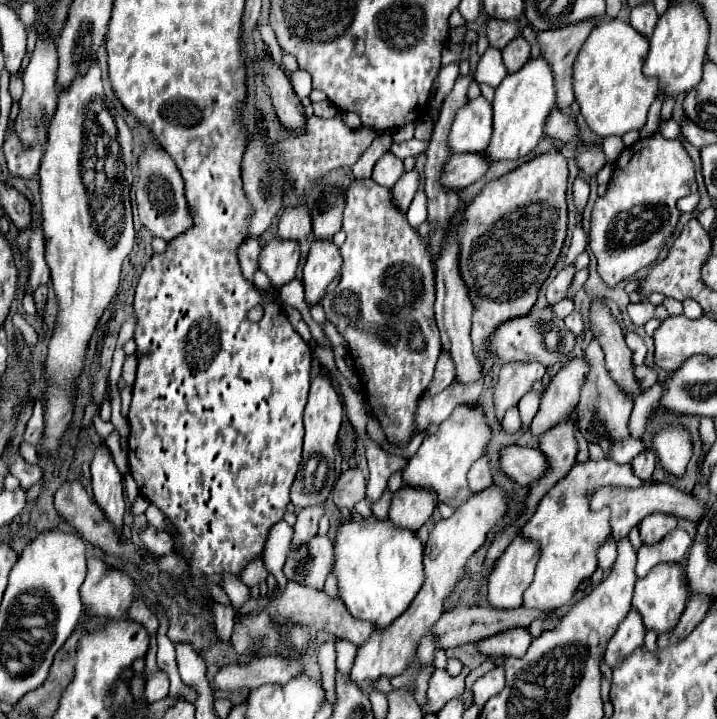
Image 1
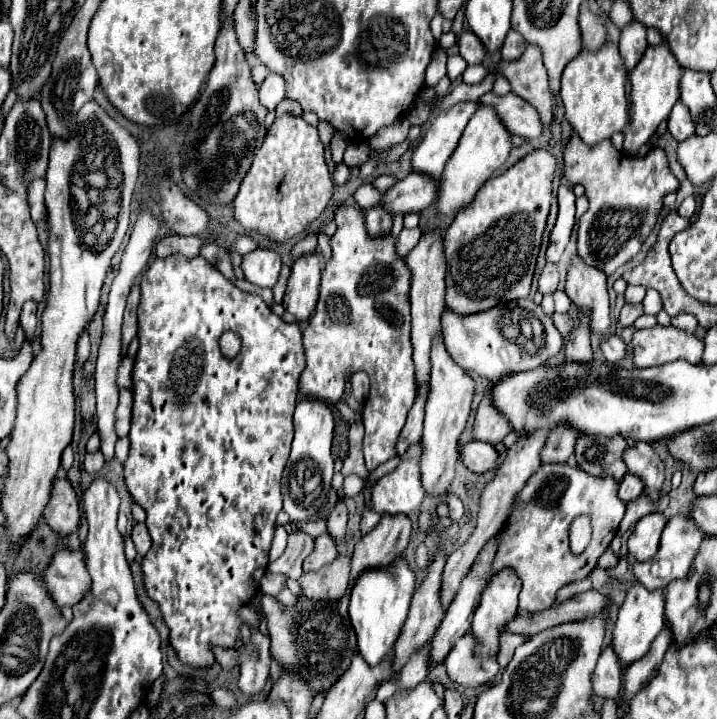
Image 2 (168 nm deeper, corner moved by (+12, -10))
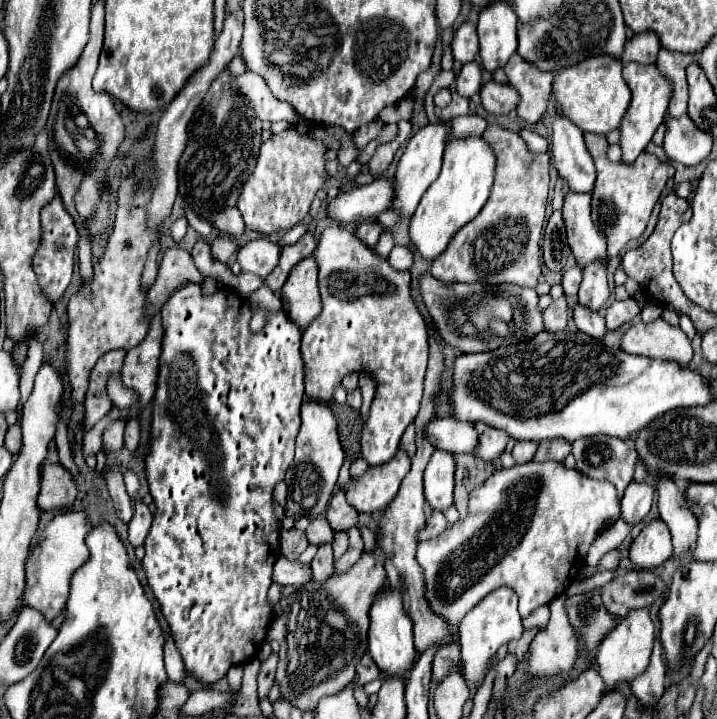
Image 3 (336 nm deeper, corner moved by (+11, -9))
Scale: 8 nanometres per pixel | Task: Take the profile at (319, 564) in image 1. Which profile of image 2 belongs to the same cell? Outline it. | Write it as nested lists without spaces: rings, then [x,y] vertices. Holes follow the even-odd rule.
[[[330,534],[318,536],[314,540],[312,554],[304,560],[304,572],[308,572],[308,570],[320,570],[328,562],[334,562],[336,554],[338,554],[338,550],[336,550],[336,544],[334,544],[332,536]]]

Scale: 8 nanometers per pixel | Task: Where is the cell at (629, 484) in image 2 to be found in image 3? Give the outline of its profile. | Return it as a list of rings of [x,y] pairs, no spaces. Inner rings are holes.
[[[633,481],[633,485],[627,487],[625,497],[621,499],[621,517],[629,525],[641,523],[651,511],[653,497],[655,497],[655,489],[651,481],[645,481],[645,483]]]

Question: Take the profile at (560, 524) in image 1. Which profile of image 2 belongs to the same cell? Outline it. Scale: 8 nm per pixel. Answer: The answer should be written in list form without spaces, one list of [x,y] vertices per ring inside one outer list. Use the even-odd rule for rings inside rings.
[[[542,464],[516,496],[492,564],[494,572],[512,568],[522,580],[518,608],[528,612],[546,610],[556,602],[556,592],[560,588],[584,580],[596,568],[598,558],[618,532],[624,510],[626,504],[618,498],[616,478],[596,478],[568,464]],[[580,514],[592,518],[594,532],[588,548],[580,556],[574,556],[568,546],[568,526]]]

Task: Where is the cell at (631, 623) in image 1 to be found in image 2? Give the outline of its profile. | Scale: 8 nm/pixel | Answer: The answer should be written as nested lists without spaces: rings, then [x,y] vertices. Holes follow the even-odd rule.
[[[612,646],[604,648],[604,652],[598,658],[596,670],[592,674],[592,690],[594,696],[602,698],[616,698],[620,690],[620,660],[616,658],[616,652]]]

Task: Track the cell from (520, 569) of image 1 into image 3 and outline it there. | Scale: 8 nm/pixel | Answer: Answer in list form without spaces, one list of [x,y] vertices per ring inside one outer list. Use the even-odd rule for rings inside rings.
[[[499,587],[485,595],[463,619],[459,625],[459,639],[461,639],[461,675],[469,685],[469,691],[475,693],[485,675],[487,675],[487,665],[495,657],[497,649],[511,639],[519,639],[523,633],[523,623],[521,615],[517,611],[517,595],[509,587]]]

